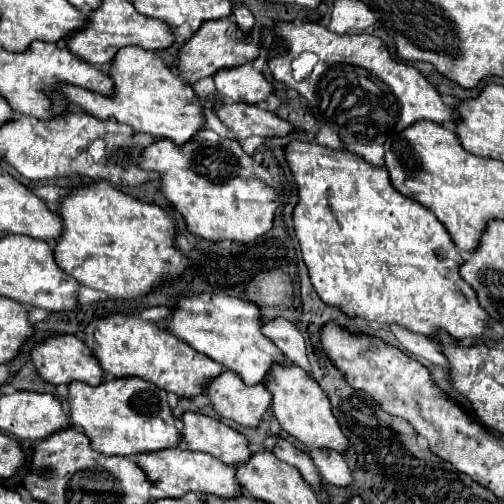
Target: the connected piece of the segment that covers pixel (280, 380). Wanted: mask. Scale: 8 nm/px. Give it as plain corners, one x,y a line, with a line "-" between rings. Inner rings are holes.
292,362
284,364
284,368
272,368
264,386
272,394
272,414
290,436
298,438
308,448
330,448
336,452
344,452
348,448
348,440
332,416
328,396
306,370

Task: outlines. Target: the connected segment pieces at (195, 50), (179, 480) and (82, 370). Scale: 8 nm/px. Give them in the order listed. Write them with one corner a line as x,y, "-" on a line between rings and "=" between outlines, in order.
232,18
210,20
210,22
204,22
184,42
184,46
178,52
178,66
176,66
176,70
178,70
180,76
186,78
188,84
194,84
198,78
214,76
220,68
232,68
232,66
240,66
240,64
256,60
256,56
260,56
260,50
262,50
262,42
260,42
260,32
258,30
246,34
246,32
242,32
236,26
236,20
232,24
=
164,448
164,452
148,452
144,456
134,456
134,460
152,482
150,488
152,498
176,498
184,496
188,490
216,494
222,498
232,498
240,494
240,482
234,478
234,468
204,452
192,452
184,448
=
50,334
48,338
38,342
30,350
30,360
36,366
38,374
52,384
68,384
72,380
78,380
78,382
86,382
86,384
96,386
102,382
102,376
104,376
94,354
74,334

